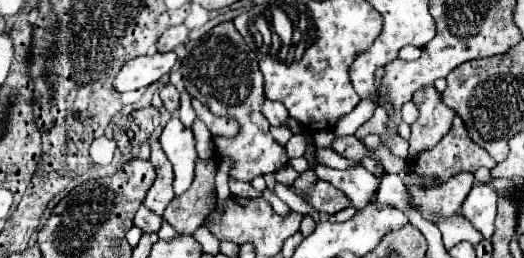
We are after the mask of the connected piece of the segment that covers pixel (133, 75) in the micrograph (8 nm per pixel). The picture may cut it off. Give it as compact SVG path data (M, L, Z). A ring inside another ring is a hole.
M174 52L166 54L152 54L152 56L138 56L124 64L124 68L114 78L116 92L130 92L138 88L146 88L156 82L162 74L170 72L176 62Z

